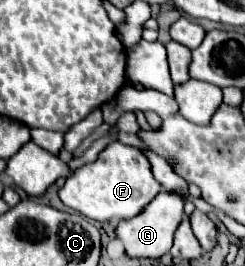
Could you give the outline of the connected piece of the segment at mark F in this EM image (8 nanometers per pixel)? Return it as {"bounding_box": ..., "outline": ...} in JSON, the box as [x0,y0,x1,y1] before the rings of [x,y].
{"bounding_box":[58,141,162,221],"outline":[[[120,141],[110,143],[94,163],[86,163],[72,171],[58,195],[62,203],[92,221],[110,221],[110,219],[130,219],[138,215],[150,199],[162,191],[162,185],[154,179],[148,157],[130,145]]]}

